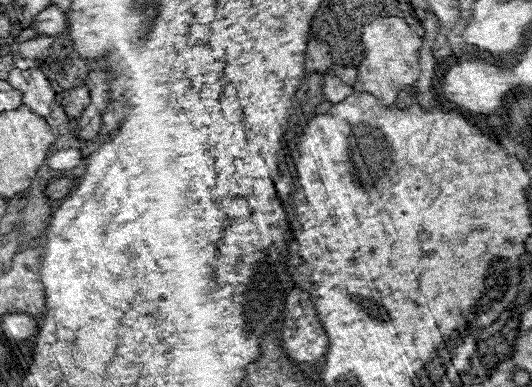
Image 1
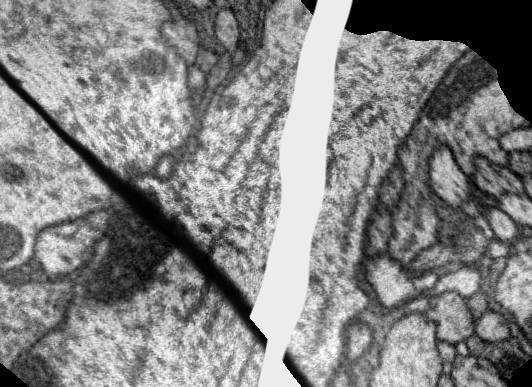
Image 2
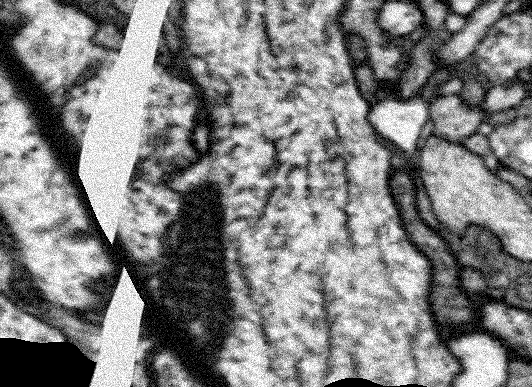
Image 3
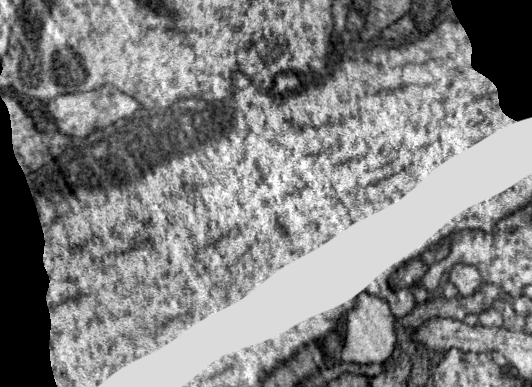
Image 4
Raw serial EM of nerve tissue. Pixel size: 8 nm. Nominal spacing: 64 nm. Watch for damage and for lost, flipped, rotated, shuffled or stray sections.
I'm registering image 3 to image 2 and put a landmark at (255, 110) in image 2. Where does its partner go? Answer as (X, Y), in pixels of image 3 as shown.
(228, 51)

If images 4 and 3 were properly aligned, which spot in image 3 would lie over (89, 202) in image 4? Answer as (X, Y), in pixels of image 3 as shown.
(237, 355)

